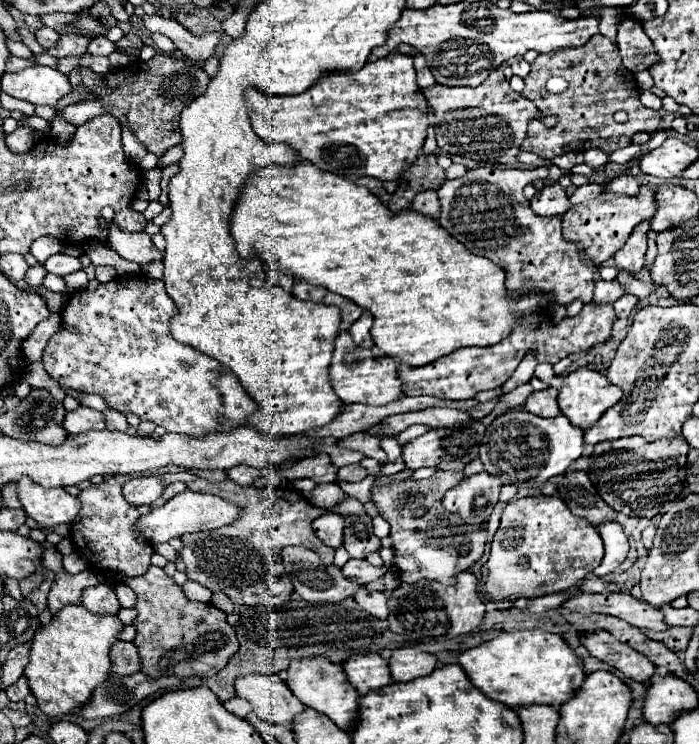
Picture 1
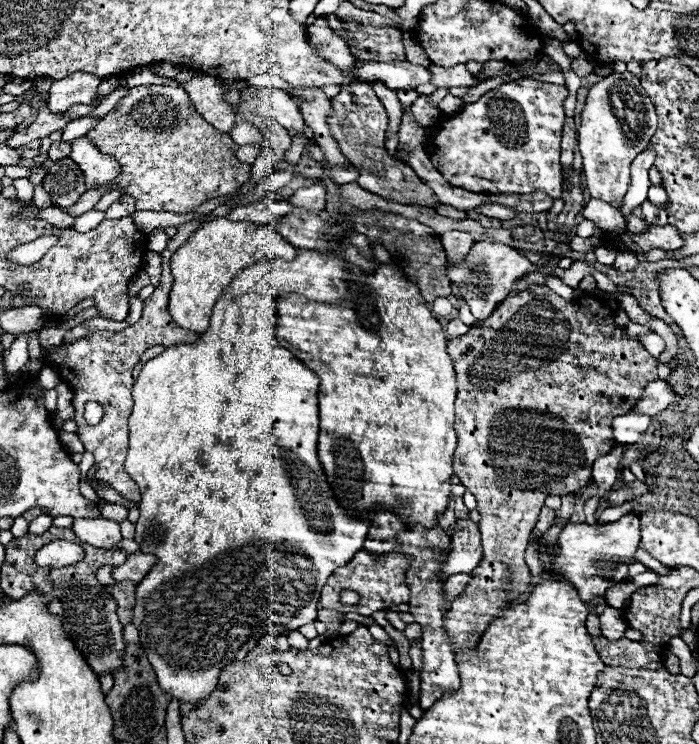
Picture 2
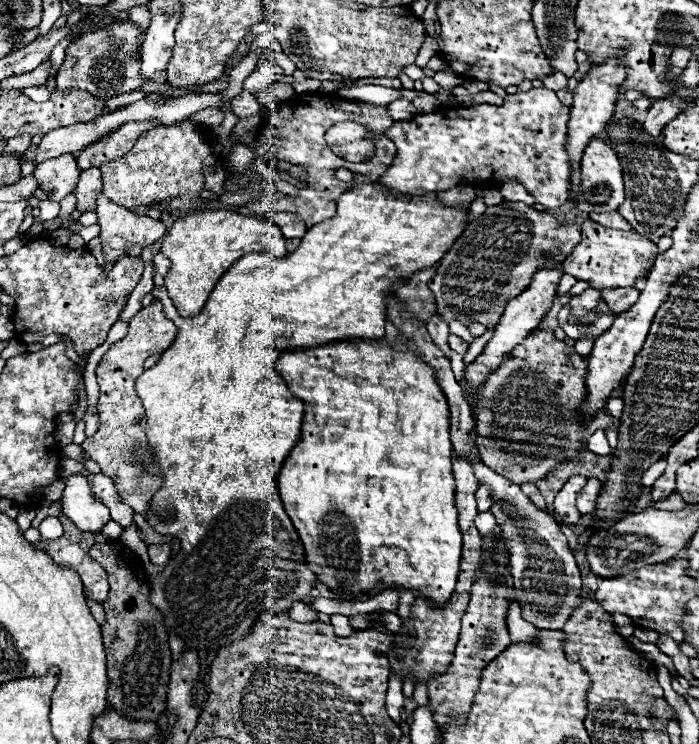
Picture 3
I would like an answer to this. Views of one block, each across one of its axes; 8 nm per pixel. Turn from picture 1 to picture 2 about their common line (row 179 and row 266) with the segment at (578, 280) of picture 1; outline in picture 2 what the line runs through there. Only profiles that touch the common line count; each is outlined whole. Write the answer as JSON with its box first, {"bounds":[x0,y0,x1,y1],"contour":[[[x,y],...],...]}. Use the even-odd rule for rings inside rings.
{"bounds":[448,238,538,322],"contour":[[[478,238],[476,244],[472,246],[470,254],[466,256],[466,260],[460,266],[454,266],[452,270],[448,270],[448,278],[452,282],[456,282],[462,290],[462,296],[466,298],[470,312],[476,316],[478,322],[486,320],[494,308],[510,294],[510,288],[514,284],[516,278],[528,274],[528,272],[536,272],[538,266],[532,264],[520,250],[496,242],[496,240],[486,240],[486,238]]]}

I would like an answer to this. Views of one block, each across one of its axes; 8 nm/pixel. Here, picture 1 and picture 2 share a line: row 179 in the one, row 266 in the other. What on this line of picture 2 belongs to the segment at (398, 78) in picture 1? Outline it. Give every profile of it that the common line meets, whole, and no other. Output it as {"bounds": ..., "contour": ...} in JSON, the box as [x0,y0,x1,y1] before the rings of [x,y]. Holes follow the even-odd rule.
{"bounds":[276,264,456,526],"contour":[[[380,264],[376,270],[366,272],[360,270],[358,266],[348,268],[348,292],[342,302],[338,304],[322,304],[316,300],[308,300],[306,296],[298,294],[282,294],[278,298],[278,322],[276,322],[276,338],[278,342],[288,348],[296,358],[300,358],[310,370],[318,374],[319,392],[319,438],[318,438],[318,456],[324,466],[324,472],[328,476],[328,482],[332,484],[336,496],[344,496],[342,504],[350,506],[354,510],[368,510],[378,506],[380,510],[390,510],[398,514],[404,522],[412,524],[424,524],[424,526],[434,526],[436,516],[446,510],[450,490],[452,490],[452,456],[456,450],[456,412],[454,412],[454,402],[456,402],[456,372],[452,366],[452,360],[446,352],[446,336],[442,330],[442,324],[432,316],[428,310],[426,300],[422,300],[422,294],[418,286],[404,276],[404,272],[394,264]]]}

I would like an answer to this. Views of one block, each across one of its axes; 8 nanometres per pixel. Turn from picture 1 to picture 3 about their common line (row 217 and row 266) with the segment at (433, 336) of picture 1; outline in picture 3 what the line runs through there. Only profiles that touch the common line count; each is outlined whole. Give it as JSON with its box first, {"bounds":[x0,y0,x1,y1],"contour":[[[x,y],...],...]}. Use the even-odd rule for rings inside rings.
{"bounds":[134,184,468,654],"contour":[[[364,184],[364,186],[356,186],[348,192],[344,192],[338,198],[336,216],[308,228],[308,232],[302,238],[302,244],[288,256],[276,258],[268,252],[256,252],[256,254],[242,256],[218,280],[214,292],[208,298],[208,304],[194,318],[182,318],[176,312],[164,285],[152,290],[153,296],[162,301],[164,314],[170,320],[174,320],[174,324],[178,326],[178,336],[176,336],[174,344],[160,356],[160,360],[152,368],[144,370],[142,376],[138,376],[134,382],[136,392],[146,410],[146,438],[148,438],[148,444],[156,456],[156,462],[158,462],[160,474],[162,474],[162,486],[150,500],[150,504],[144,512],[144,518],[158,534],[176,536],[180,540],[182,550],[166,564],[166,572],[150,576],[150,580],[148,580],[150,582],[150,604],[154,604],[162,612],[166,630],[172,630],[184,642],[186,650],[194,650],[194,652],[206,650],[208,654],[216,654],[218,650],[230,646],[232,642],[248,636],[248,632],[252,630],[252,626],[264,612],[270,612],[270,614],[286,612],[292,608],[294,602],[302,602],[306,596],[310,596],[312,588],[316,586],[314,582],[318,580],[306,562],[302,540],[300,540],[292,520],[284,512],[280,492],[278,492],[280,468],[282,468],[284,460],[288,458],[288,454],[292,452],[292,448],[296,446],[296,442],[300,440],[300,428],[302,428],[302,418],[304,418],[304,402],[288,390],[286,382],[276,372],[276,362],[280,358],[280,352],[290,350],[290,348],[300,348],[300,346],[310,348],[310,346],[318,346],[324,342],[330,344],[334,340],[348,340],[348,338],[374,340],[374,338],[384,336],[384,324],[386,324],[384,296],[386,296],[386,292],[392,290],[394,280],[408,280],[410,274],[414,274],[416,270],[422,270],[422,268],[428,268],[430,264],[440,262],[442,256],[450,250],[450,244],[454,244],[454,240],[464,232],[466,214],[468,214],[468,208],[444,206],[436,198],[436,194],[398,198],[398,196],[382,192],[380,186],[376,186],[376,184]]]}

